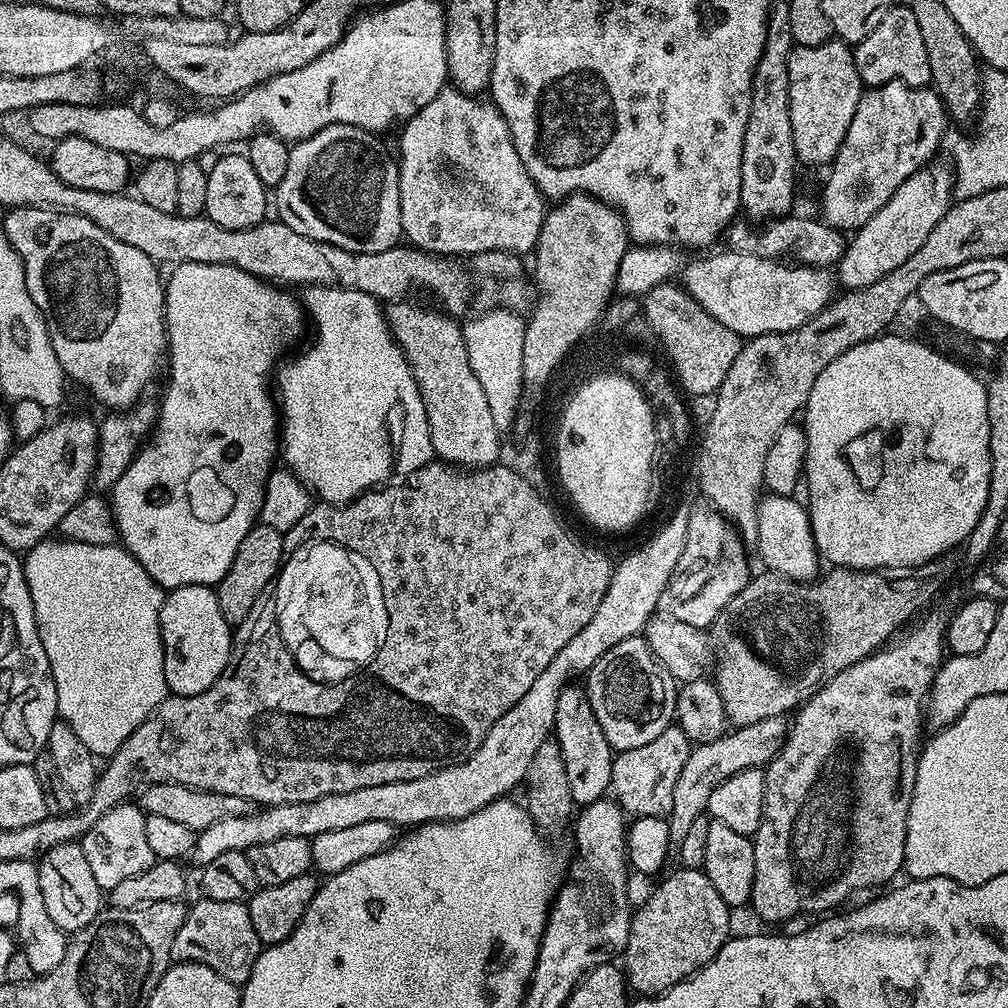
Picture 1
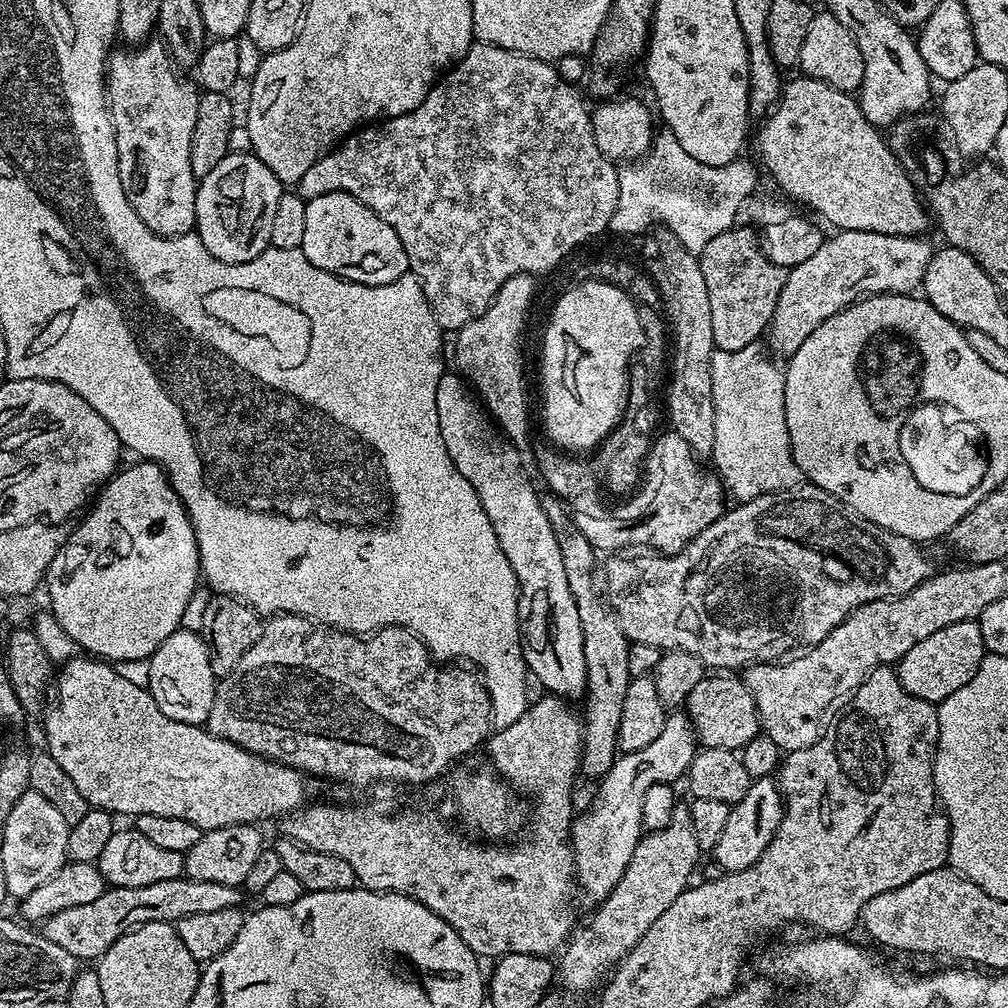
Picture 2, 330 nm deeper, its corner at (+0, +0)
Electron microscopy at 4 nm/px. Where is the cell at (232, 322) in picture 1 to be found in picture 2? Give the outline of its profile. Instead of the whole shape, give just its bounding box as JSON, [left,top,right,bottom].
[46,460,202,662]

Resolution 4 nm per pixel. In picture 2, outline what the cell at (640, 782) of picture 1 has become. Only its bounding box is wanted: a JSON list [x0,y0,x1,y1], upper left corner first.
[686,674,762,750]

